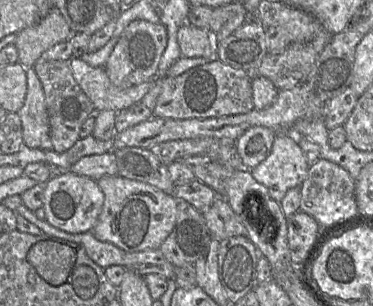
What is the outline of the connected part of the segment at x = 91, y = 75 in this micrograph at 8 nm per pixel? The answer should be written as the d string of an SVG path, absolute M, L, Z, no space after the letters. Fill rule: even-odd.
M72 57L69 63L74 79L89 97L96 112L102 110L118 112L128 108L140 101L151 86L151 81L147 81L119 89L111 83L103 67L93 67L81 57Z

